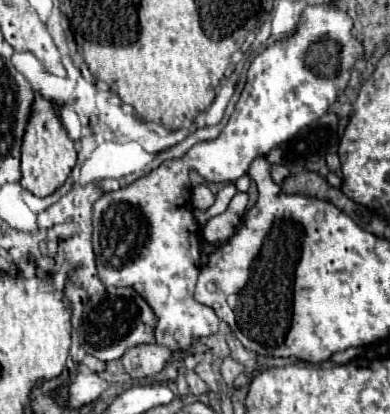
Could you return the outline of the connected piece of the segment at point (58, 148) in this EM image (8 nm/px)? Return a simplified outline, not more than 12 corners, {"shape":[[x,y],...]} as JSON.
{"shape":[[36,96],[22,142],[22,188],[40,198],[66,182],[74,142]]}

